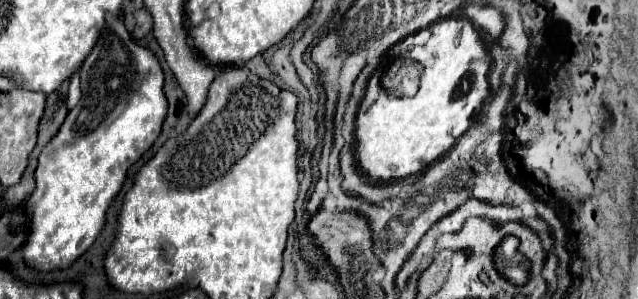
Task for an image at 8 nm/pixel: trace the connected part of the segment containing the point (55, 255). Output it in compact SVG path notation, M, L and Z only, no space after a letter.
M109 16L107 26L101 32L101 40L81 66L81 98L77 106L65 118L57 138L39 156L35 170L37 186L27 200L27 214L31 216L31 234L25 244L23 258L29 266L39 270L55 270L71 266L101 234L105 226L105 214L113 198L123 188L127 170L155 144L161 134L167 100L163 94L163 70L155 54L139 46L119 18Z

